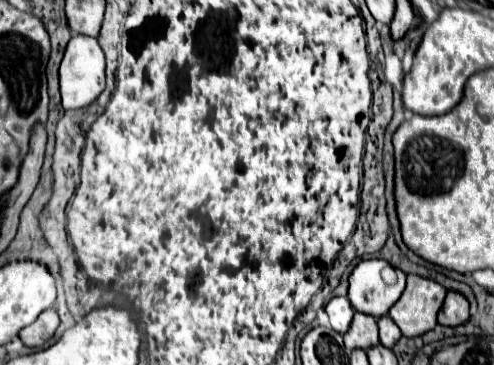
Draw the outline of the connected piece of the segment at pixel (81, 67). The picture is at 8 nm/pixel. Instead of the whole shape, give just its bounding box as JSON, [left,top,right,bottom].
[61,34,105,110]

